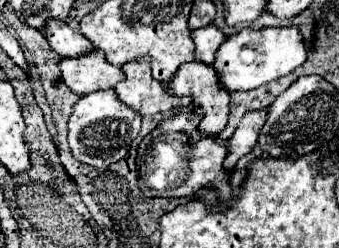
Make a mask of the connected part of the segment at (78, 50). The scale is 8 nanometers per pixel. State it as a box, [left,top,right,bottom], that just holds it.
[45,19,93,57]

